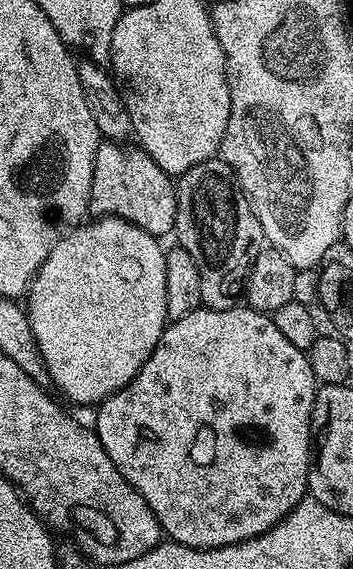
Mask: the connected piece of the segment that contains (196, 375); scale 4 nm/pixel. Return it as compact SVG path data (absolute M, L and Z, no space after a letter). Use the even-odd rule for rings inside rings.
M203 305L167 326L156 349L152 349L148 361L144 361L136 377L132 377L132 381L124 389L97 404L98 420L92 423L92 427L100 437L100 445L104 445L104 453L112 457L112 465L116 465L123 477L138 490L140 497L144 497L163 532L173 542L205 549L227 547L233 543L243 543L245 539L254 539L272 529L297 503L307 498L312 466L310 418L314 415L314 407L316 408L316 380L309 354L296 349L296 345L292 345L292 341L288 341L288 337L284 337L284 333L276 329L269 314L256 311L249 305L235 305L219 311Z

